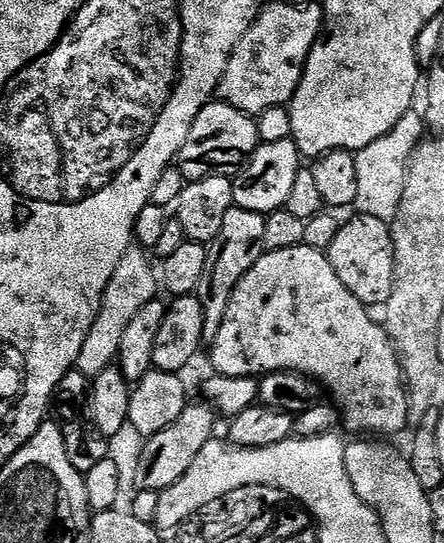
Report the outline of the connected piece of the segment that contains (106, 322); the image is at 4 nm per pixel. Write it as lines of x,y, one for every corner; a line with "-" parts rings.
131,245
120,257
120,265
116,265
116,273
112,273
112,281
108,281
108,289
102,298
102,308
84,341
84,349
80,349
80,357
76,364
77,374
93,377
104,373
104,369
115,366
120,349
120,341
124,337
124,329
128,329
128,321
148,305
148,301
159,298
160,275
150,264
145,250

